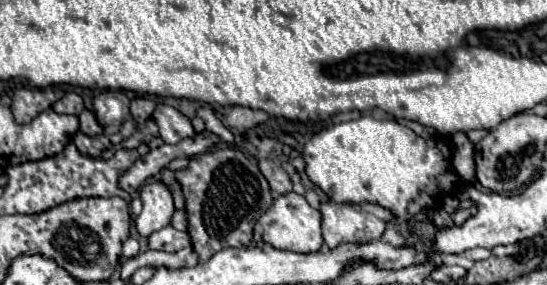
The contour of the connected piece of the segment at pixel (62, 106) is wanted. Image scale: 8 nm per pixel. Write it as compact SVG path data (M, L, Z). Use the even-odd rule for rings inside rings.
M66 93L58 103L52 105L52 109L58 113L66 113L66 115L80 115L84 109L84 101L76 93Z

